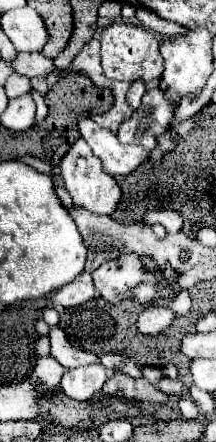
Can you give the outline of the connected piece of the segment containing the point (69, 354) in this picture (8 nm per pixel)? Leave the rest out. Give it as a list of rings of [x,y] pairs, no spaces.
[[[52,327],[50,343],[52,343],[50,355],[66,369],[74,369],[74,367],[88,365],[88,363],[98,363],[98,357],[94,353],[86,353],[86,351],[72,347],[66,333],[60,327]]]

